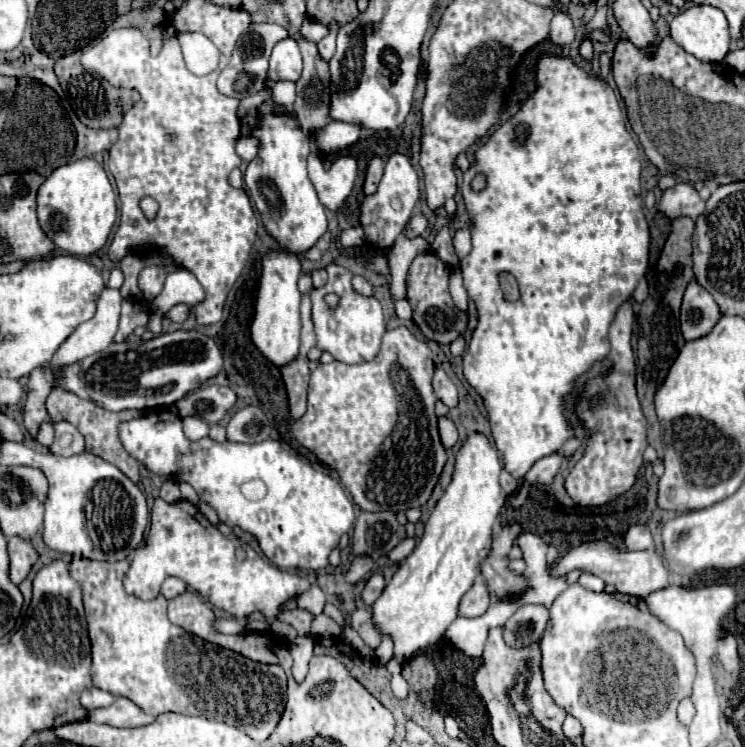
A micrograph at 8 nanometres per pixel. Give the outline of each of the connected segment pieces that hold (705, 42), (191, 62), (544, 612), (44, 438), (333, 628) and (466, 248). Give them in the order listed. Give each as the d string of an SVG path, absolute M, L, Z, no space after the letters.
M689 6L669 26L671 38L701 62L721 62L729 52L727 18L715 6Z
M172 25L165 28L163 39L177 36L180 42L186 68L197 78L214 72L219 64L219 50L204 35L196 32L175 33Z
M525 604L503 626L507 644L511 644L511 648L527 648L527 644L539 642L545 632L547 620L549 620L549 610L545 606Z
M47 422L41 426L39 430L39 435L37 436L37 441L44 447L50 447L55 438L55 432L53 426Z
M319 614L311 622L311 636L315 640L319 640L319 638L337 638L337 636L341 636L341 628L329 616Z
M461 228L461 230L455 232L455 236L453 236L453 246L455 246L455 252L457 252L459 260L465 258L465 256L471 252L471 234L469 234L467 228Z

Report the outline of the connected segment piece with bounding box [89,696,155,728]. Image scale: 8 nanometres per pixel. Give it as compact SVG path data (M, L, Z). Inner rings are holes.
M119 696L111 706L107 708L97 708L89 712L89 720L97 724L109 724L117 728L135 728L135 726L145 726L151 724L155 718L147 712L143 712L137 704L131 700Z

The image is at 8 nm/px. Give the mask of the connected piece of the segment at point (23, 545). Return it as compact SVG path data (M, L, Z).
M11 536L9 538L9 558L11 558L11 580L13 584L21 584L31 572L39 554L35 552L29 540L23 540L21 536Z

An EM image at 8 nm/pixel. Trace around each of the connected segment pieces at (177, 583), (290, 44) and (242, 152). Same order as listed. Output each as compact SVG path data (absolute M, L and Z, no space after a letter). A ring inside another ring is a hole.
M167 578L163 582L163 586L161 586L161 594L165 598L175 598L175 596L183 594L185 590L187 590L187 584L183 580L179 580L179 578Z
M283 38L275 44L269 58L269 78L271 80L291 80L297 82L301 76L301 52L293 38Z
M252 136L240 137L236 144L236 152L239 157L244 159L254 159L257 156L260 142Z

